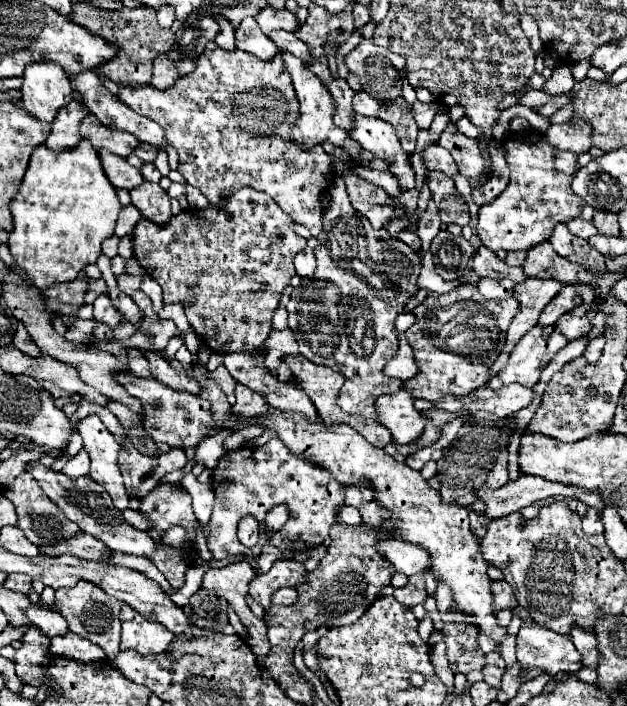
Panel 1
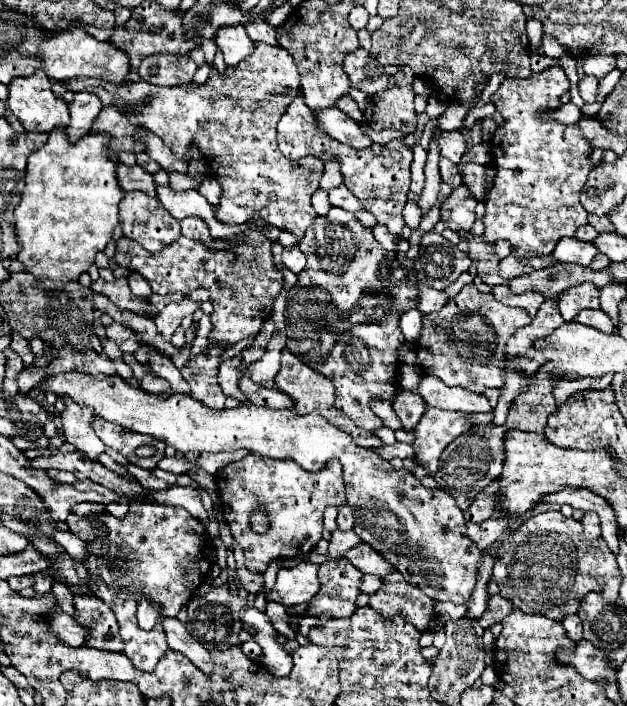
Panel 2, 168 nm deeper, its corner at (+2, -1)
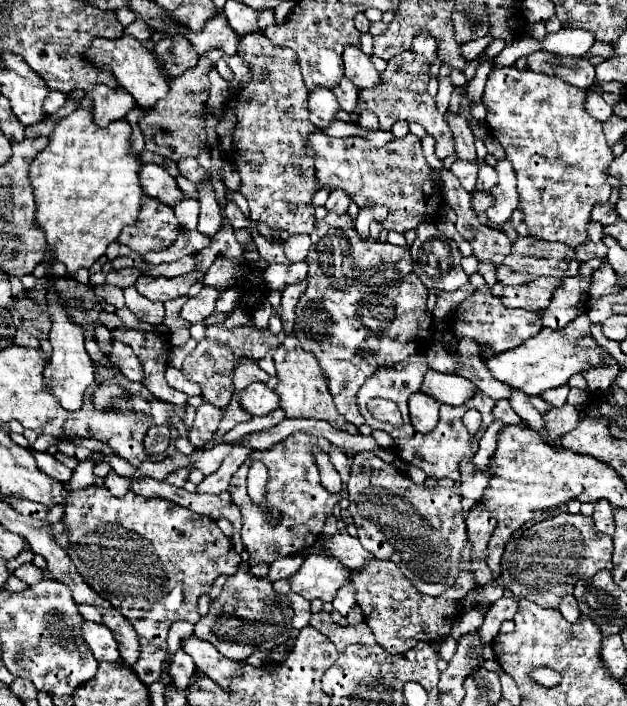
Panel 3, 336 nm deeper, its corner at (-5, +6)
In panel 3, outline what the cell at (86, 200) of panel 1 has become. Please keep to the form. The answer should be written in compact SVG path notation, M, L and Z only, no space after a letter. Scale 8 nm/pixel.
M78 107L72 115L60 119L60 121L56 123L56 127L54 127L54 131L52 131L52 135L50 135L50 143L46 145L46 149L42 149L42 153L38 153L38 157L34 157L34 161L32 161L32 165L30 165L30 183L32 183L32 187L34 187L34 199L36 199L36 225L44 231L48 251L54 255L54 259L58 259L58 261L62 261L62 263L66 265L68 275L74 275L74 273L76 273L78 269L82 269L82 267L88 269L96 259L100 259L100 257L106 253L106 247L108 247L112 241L116 241L118 233L120 233L126 225L132 225L134 219L138 217L140 201L142 201L142 195L144 195L144 193L142 193L142 187L140 187L140 183L138 183L140 159L138 159L136 155L132 155L130 149L128 149L130 133L132 133L132 129L130 129L130 125L128 125L126 119L124 119L124 121L112 121L108 127L100 129L100 127L96 127L96 125L92 123L92 111L90 111L90 109L80 109L80 107Z

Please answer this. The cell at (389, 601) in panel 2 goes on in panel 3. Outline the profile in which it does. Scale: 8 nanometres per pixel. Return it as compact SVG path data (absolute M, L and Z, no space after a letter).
M466 543L462 551L462 573L458 577L458 583L444 591L440 597L428 597L424 593L418 593L418 589L414 589L414 585L392 561L372 559L366 563L364 569L352 573L352 581L358 589L356 603L362 605L366 623L372 627L376 641L384 649L388 649L390 653L404 653L412 649L418 641L436 641L444 639L450 633L452 623L458 617L456 601L462 599L474 587L474 573L470 573L471 551L472 545Z

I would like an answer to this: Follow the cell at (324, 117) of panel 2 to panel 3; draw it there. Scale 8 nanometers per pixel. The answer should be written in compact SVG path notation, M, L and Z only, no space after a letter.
M314 89L308 95L308 111L310 111L310 121L318 129L326 129L336 121L338 115L338 101L330 89Z

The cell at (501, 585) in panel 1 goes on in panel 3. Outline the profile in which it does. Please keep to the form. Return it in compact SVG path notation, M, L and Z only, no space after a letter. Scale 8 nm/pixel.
M500 597L496 603L492 603L486 617L484 617L484 625L480 629L482 645L492 644L502 621L512 619L516 615L516 611L518 611L518 601L512 599L512 597Z

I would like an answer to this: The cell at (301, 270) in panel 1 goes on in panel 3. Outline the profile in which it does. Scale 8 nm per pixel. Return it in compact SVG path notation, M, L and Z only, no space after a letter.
M290 235L288 239L282 241L284 245L284 253L288 257L288 261L304 261L310 249L310 237L308 235Z

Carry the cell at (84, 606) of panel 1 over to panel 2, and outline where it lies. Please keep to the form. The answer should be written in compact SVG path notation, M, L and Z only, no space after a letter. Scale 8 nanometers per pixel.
M95 596L75 598L75 620L91 632L87 646L107 652L123 652L123 640L119 636L115 614L103 600Z

